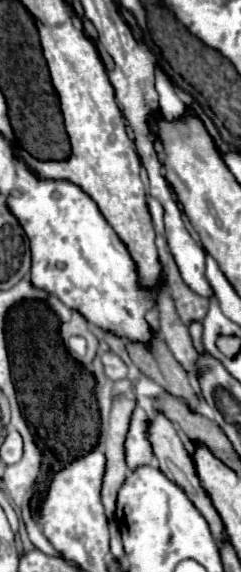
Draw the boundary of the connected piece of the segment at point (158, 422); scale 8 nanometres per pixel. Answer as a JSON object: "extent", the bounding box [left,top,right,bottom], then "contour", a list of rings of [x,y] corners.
{"extent":[147,412,225,542],"contour":[[[157,412],[155,418],[149,422],[147,432],[149,432],[149,442],[151,442],[151,448],[153,448],[159,470],[187,494],[187,498],[193,502],[193,506],[199,510],[199,514],[207,520],[213,538],[217,542],[221,542],[223,540],[223,530],[225,530],[223,522],[221,522],[217,510],[213,510],[213,504],[209,502],[209,496],[205,494],[205,490],[201,490],[201,484],[197,482],[197,474],[193,474],[193,462],[189,462],[189,450],[185,450],[185,442],[181,440],[181,436],[179,436],[177,428],[173,426],[173,422],[165,414]]]}

